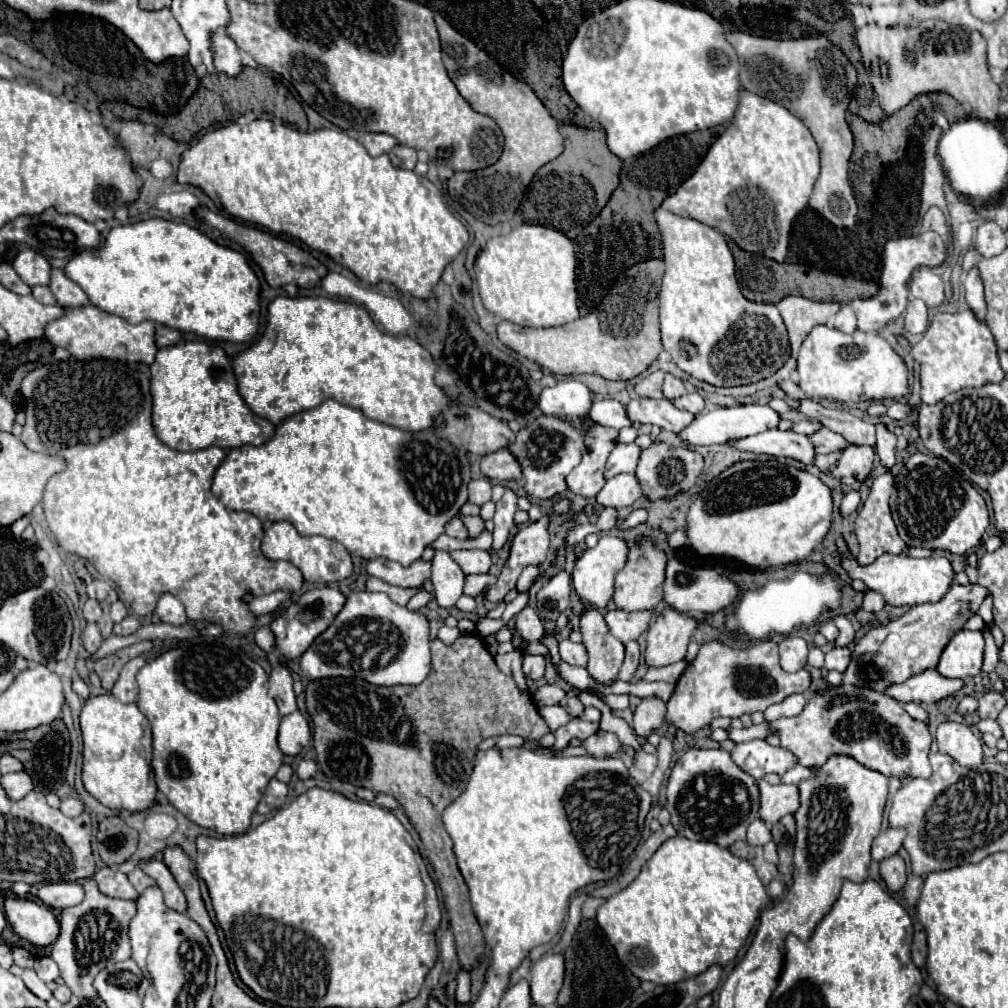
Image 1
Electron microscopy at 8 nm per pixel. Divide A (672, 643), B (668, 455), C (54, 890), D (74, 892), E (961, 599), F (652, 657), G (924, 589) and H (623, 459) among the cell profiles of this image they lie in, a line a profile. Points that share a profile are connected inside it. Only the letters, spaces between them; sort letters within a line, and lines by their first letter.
A F
B
C D
E
G
H

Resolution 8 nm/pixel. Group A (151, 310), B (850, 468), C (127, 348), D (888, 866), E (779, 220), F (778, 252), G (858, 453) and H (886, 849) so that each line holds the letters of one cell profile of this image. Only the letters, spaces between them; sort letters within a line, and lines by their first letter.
A
B G
C
D
E F
H

